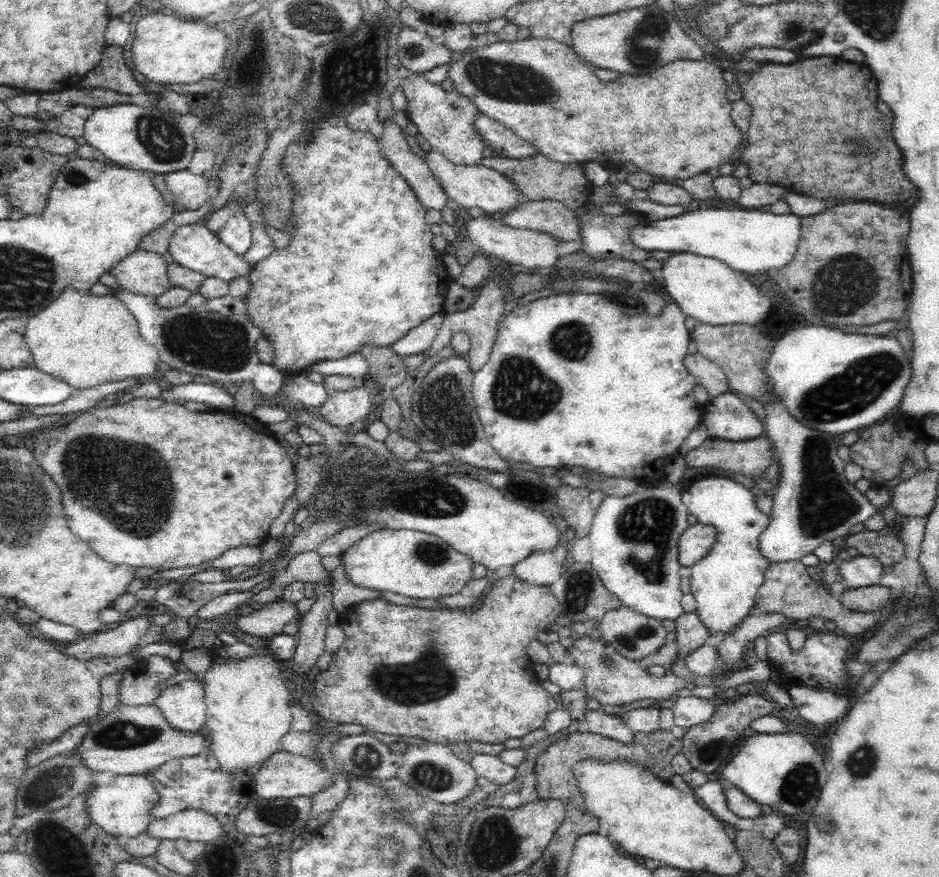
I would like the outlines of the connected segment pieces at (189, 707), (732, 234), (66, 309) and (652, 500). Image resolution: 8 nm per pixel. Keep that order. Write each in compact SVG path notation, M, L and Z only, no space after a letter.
M186 680L166 688L155 705L173 729L183 733L200 733L205 728L206 703L203 685Z
M767 209L694 210L675 218L638 222L628 228L632 243L642 250L664 250L664 252L692 253L718 259L732 270L762 274L783 267L793 259L800 238L801 217L770 214Z
M65 288L52 304L30 318L23 337L34 359L33 366L67 381L74 390L132 377L145 380L160 369L157 349L144 340L136 317L113 294L95 296Z
M679 481L666 485L639 487L634 493L622 497L606 495L596 510L588 532L592 543L590 563L604 587L616 595L623 606L664 623L676 621L684 614L677 545L680 535L688 528L688 509L681 499L684 484Z

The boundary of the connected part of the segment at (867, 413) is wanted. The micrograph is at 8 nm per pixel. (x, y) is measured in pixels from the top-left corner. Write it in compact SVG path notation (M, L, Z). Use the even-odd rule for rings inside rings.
M818 324L797 326L782 334L779 339L773 349L769 350L769 359L765 362L765 374L772 384L772 395L780 396L780 401L788 407L789 414L800 424L828 434L862 430L894 413L912 378L910 355L896 338L852 334Z

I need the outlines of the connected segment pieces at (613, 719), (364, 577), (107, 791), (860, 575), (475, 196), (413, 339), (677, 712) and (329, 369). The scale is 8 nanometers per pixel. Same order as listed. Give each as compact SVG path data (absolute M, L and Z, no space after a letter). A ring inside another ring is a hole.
M603 709L587 710L586 722L589 731L620 742L631 742L632 729L624 721L624 715L608 714Z
M408 529L372 531L341 555L344 568L356 586L390 591L408 598L440 598L459 593L473 574L473 561L440 538Z
M115 775L106 784L94 786L85 799L85 811L92 822L116 838L126 836L130 839L143 834L148 826L148 812L158 804L158 792L148 781L146 775Z
M859 555L848 561L841 561L838 565L838 582L844 588L858 588L878 584L882 576L883 564L876 558Z
M433 147L425 154L425 161L445 190L448 199L458 203L460 208L466 210L480 208L486 214L493 214L502 210L514 209L523 201L520 190L512 181L494 169L484 166L481 162L472 166L460 166L450 162Z
M446 313L432 315L428 320L408 331L406 336L402 336L391 344L391 350L401 357L426 353L431 348L432 341L436 338L440 327L443 326L445 315Z
M694 695L678 697L673 706L674 722L676 726L685 729L696 724L706 722L715 710L708 698L700 698Z
M357 351L344 358L318 360L318 362L310 364L308 370L324 374L324 376L340 374L362 379L364 374L369 373L369 364L363 357L362 352Z

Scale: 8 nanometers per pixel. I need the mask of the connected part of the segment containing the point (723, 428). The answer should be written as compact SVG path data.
M736 394L718 395L703 409L703 422L710 437L722 440L754 440L765 434L765 425Z

